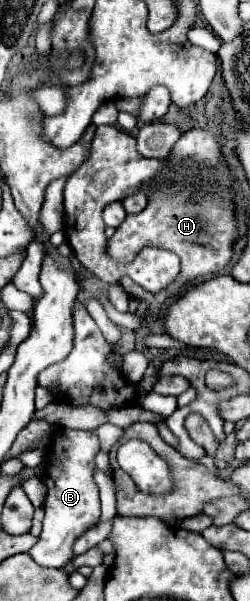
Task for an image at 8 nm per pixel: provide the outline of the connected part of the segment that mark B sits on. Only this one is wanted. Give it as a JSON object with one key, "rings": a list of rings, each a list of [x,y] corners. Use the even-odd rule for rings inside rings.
{"rings":[[[58,427],[52,435],[52,443],[46,455],[46,471],[44,483],[48,487],[48,495],[44,501],[44,529],[36,547],[28,553],[38,565],[44,567],[62,567],[66,561],[72,559],[72,545],[74,541],[92,529],[100,521],[100,497],[98,485],[94,483],[94,457],[100,451],[100,439],[94,431],[74,431],[66,427]]]}

